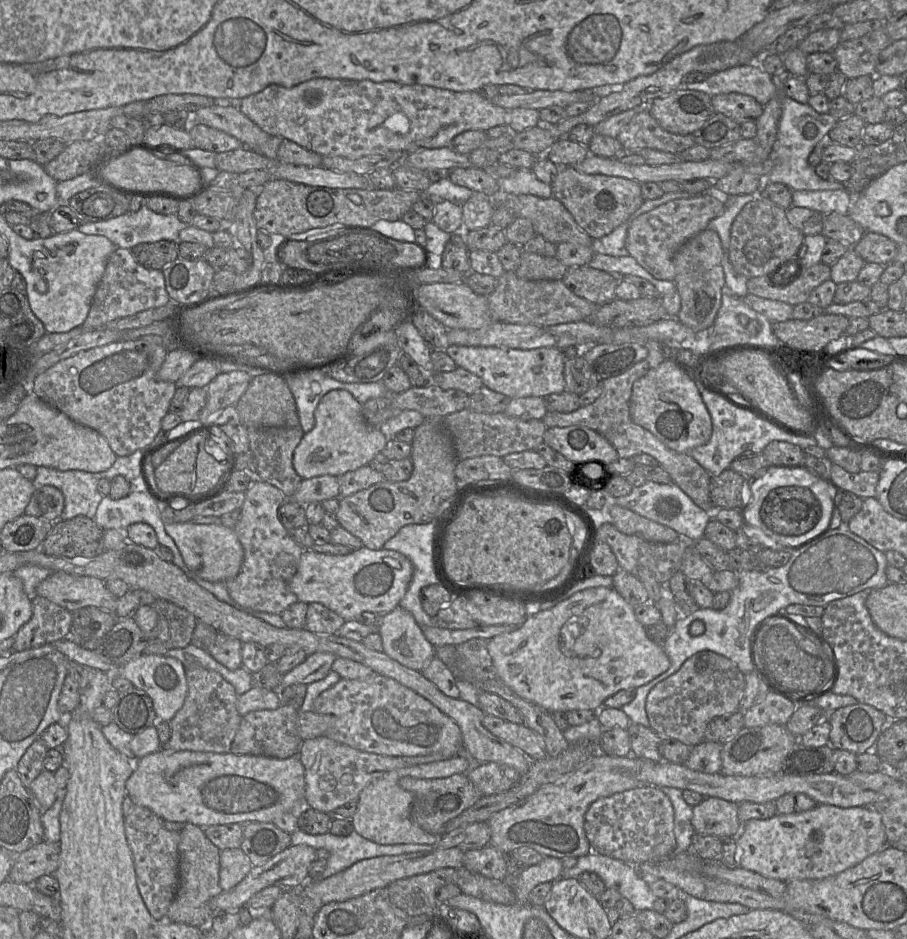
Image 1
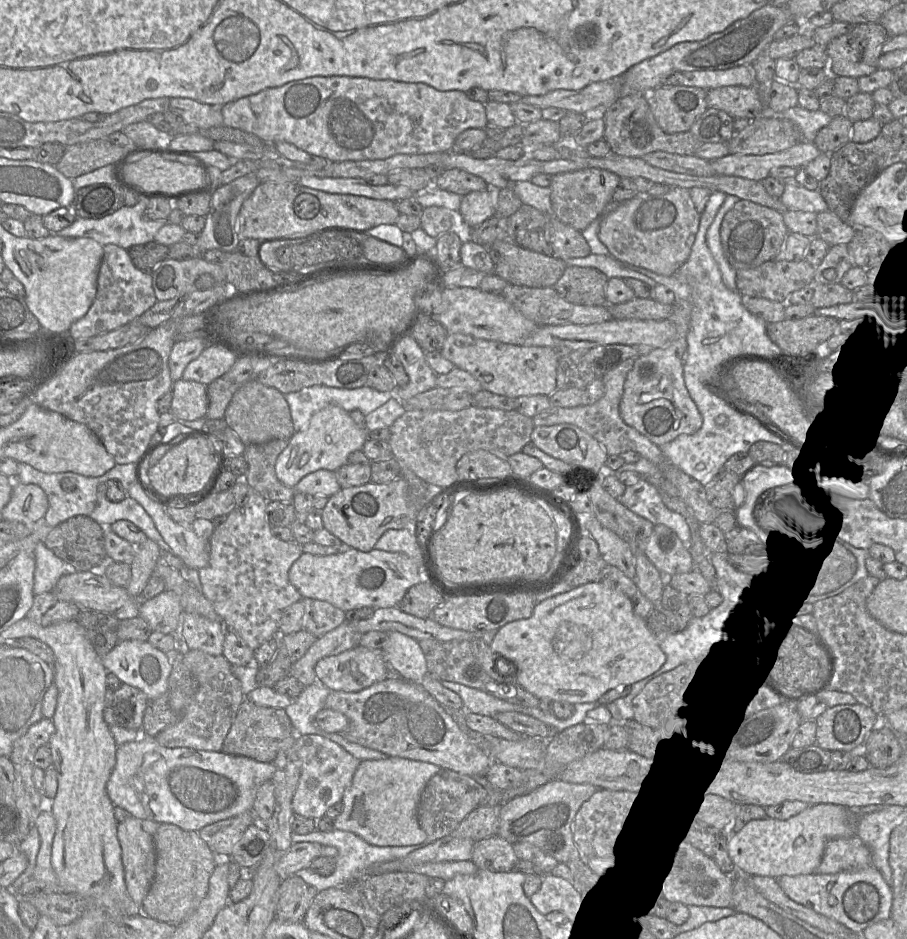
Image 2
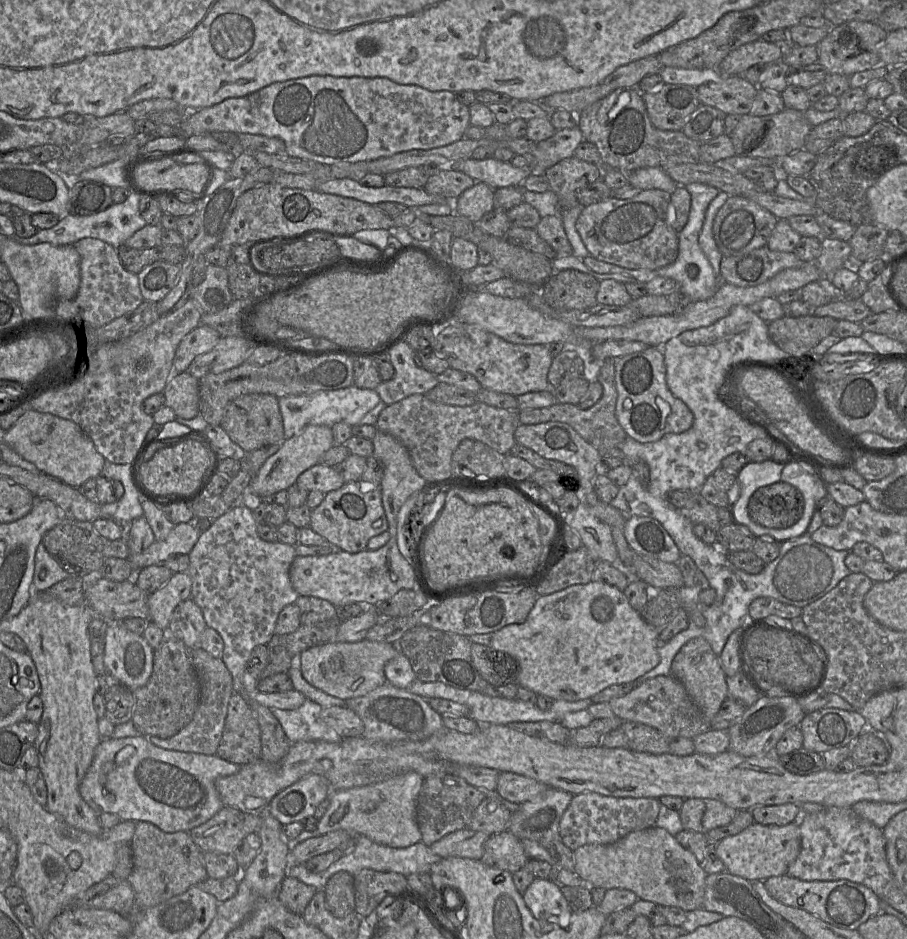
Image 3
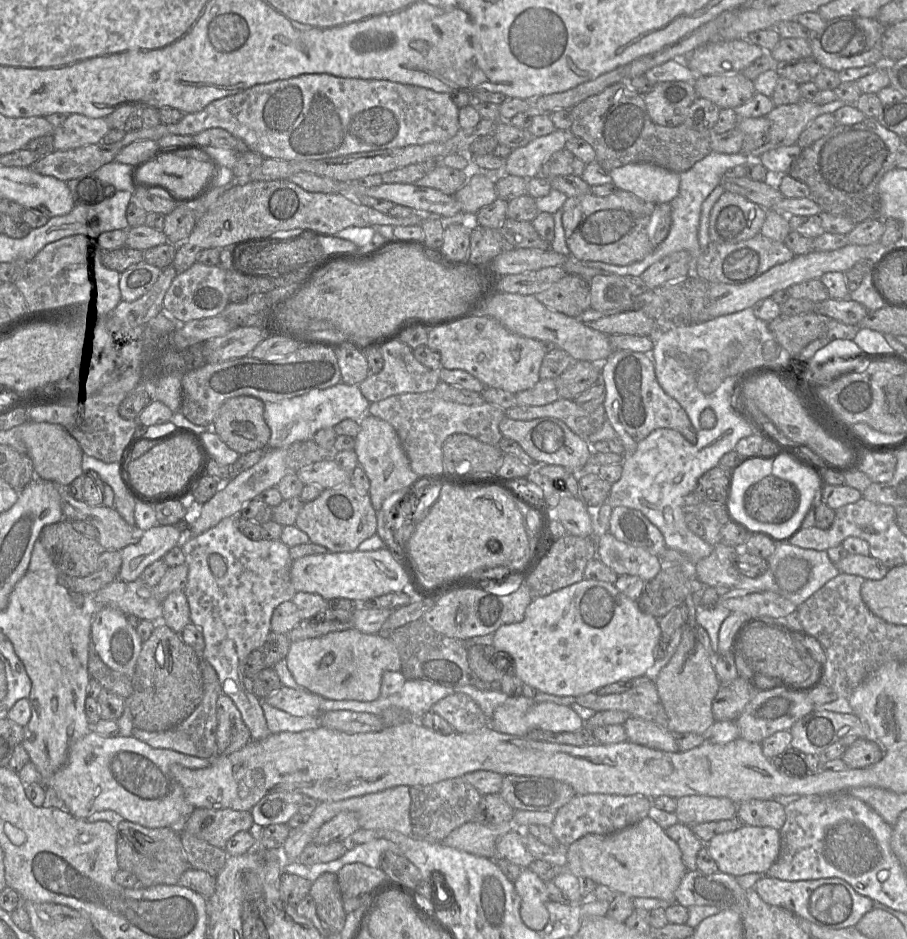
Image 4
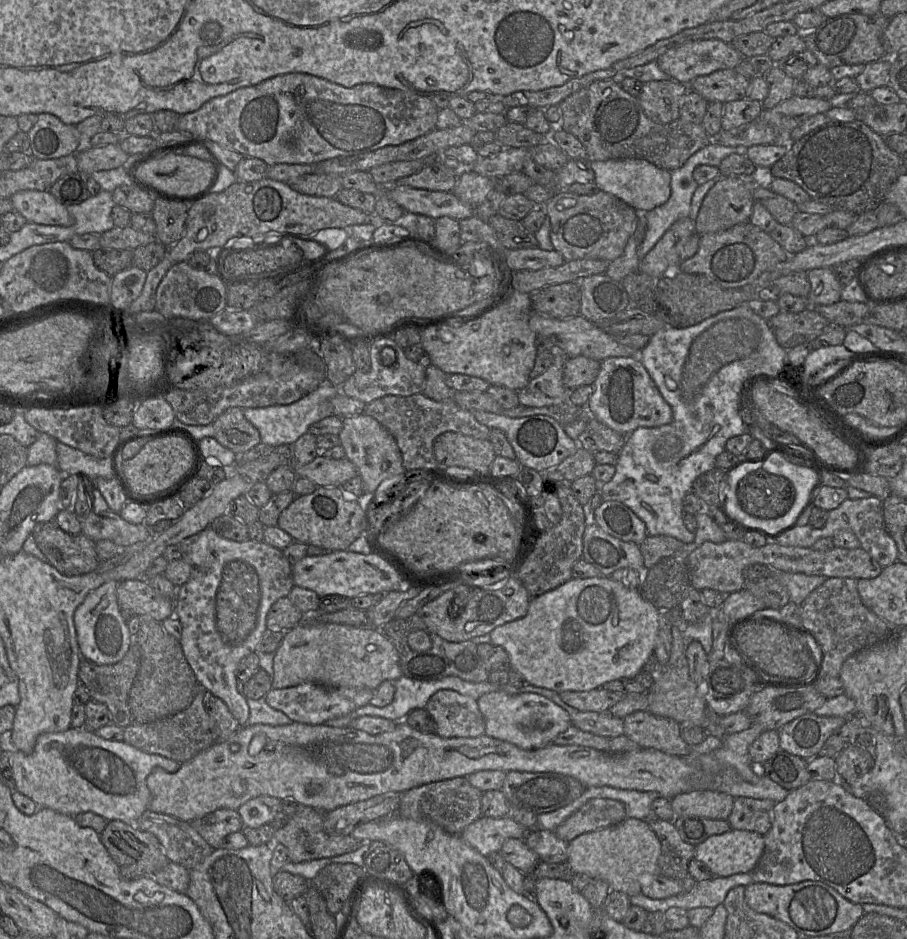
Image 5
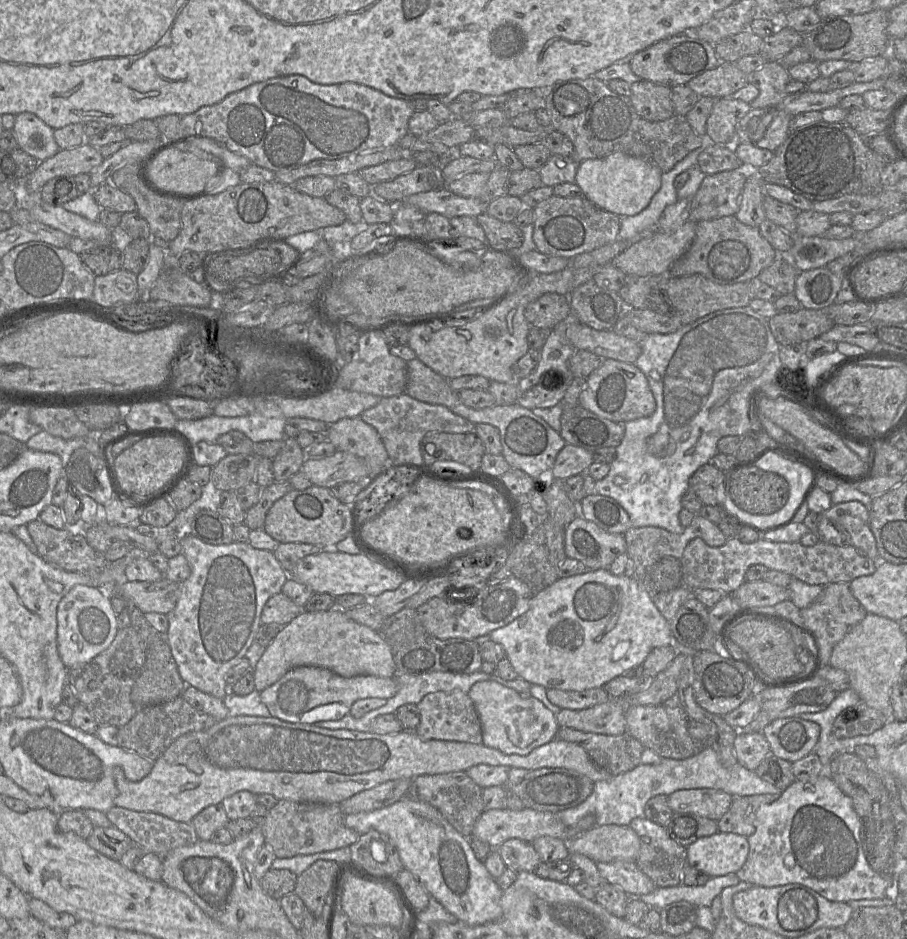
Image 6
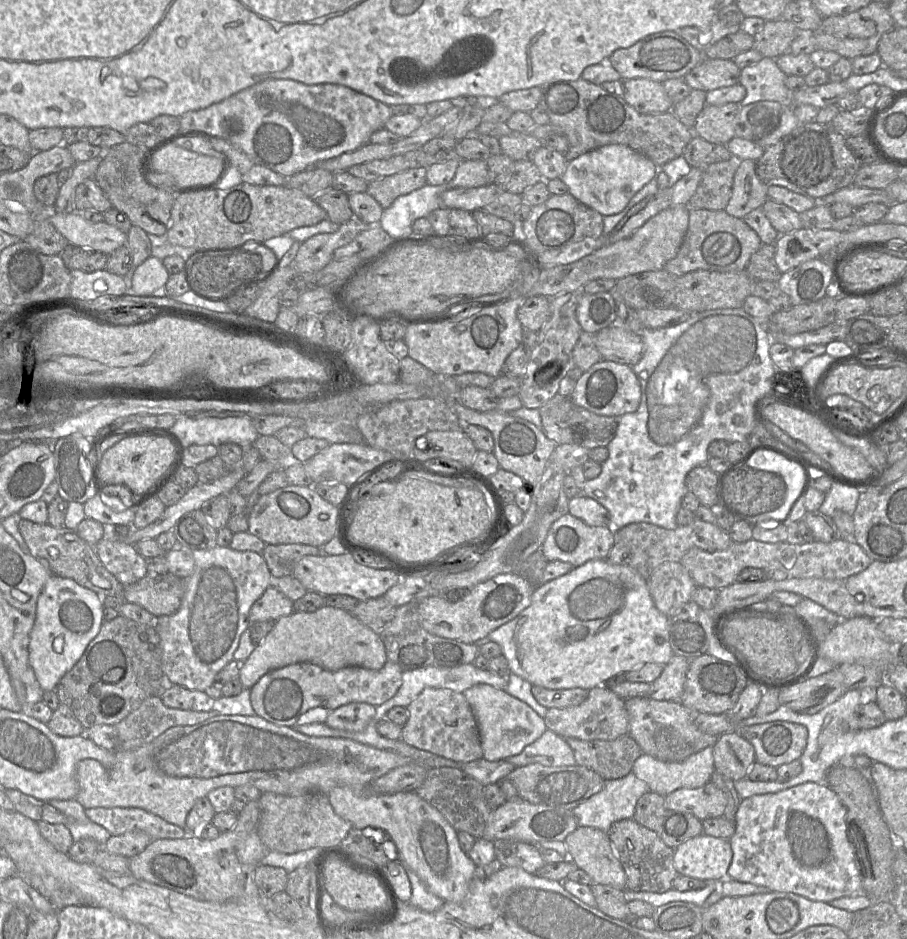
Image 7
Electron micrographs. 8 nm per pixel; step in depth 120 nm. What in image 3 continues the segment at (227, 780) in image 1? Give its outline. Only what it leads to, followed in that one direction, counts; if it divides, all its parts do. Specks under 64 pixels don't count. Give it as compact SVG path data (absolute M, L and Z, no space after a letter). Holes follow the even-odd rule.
M148 737L103 738L95 749L93 761L79 785L83 800L97 814L113 813L121 820L144 821L154 824L164 832L190 831L213 817L222 804L215 781L237 773L239 764L230 763L218 755L166 750L152 744Z

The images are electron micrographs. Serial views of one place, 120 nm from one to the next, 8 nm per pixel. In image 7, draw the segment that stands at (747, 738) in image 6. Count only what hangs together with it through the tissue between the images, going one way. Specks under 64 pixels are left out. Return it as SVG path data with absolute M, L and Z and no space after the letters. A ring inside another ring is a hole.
M738 732L722 734L713 746L715 771L737 781L748 774L756 762L753 745Z

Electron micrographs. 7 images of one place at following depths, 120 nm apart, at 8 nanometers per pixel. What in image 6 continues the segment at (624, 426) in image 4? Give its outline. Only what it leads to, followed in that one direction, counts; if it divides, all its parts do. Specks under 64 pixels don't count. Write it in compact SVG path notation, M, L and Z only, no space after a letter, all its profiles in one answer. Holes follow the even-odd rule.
M605 359L599 368L586 378L586 386L578 404L594 414L614 422L628 422L653 414L656 402L646 376L635 364Z

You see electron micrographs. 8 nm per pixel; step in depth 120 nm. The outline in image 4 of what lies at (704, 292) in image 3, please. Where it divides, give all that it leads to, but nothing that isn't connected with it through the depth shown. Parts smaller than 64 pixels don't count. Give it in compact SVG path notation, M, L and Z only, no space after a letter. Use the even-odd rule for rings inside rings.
M710 152L696 162L690 169L679 174L679 190L670 202L671 225L667 237L643 260L629 264L629 268L649 267L662 258L678 251L686 251L690 255L690 274L695 275L696 262L701 255L698 242L698 228L701 217L701 206L707 196L721 184L724 175L737 165L745 165L755 160L744 153L723 154Z

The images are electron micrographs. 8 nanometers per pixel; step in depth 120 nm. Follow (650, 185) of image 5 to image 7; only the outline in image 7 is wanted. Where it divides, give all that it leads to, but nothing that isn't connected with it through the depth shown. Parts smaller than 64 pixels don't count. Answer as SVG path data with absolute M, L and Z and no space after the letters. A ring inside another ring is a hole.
M610 144L584 153L567 164L560 178L568 187L569 194L602 216L611 216L621 212L631 198L657 175L657 166L642 154L622 144Z

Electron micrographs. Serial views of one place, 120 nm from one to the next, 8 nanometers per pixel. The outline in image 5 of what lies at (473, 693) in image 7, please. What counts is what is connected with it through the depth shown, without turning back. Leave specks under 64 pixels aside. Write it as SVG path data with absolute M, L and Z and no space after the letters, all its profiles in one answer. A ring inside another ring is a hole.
M499 690L485 693L476 701L485 720L485 734L522 749L545 747L572 725L571 717L566 710L539 694L511 694Z

